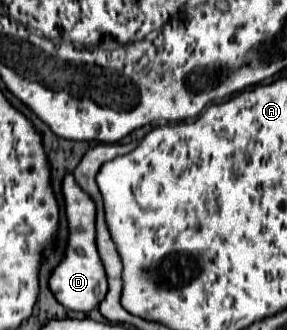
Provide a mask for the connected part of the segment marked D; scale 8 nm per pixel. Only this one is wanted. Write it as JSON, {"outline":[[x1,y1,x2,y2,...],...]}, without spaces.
{"outline":[[67,174,63,178,61,192,63,192,63,200,65,200,65,218,67,218,67,226,69,226,69,238,67,238,65,256,61,258,61,262,57,264,57,268,53,268,53,272,49,276,49,290,53,292,53,296,65,310,87,312,87,310,97,308,97,304,103,300,103,296,107,292,105,270,103,270,103,264,99,260,97,246,95,246,95,204,77,186,77,182,71,174]]}

